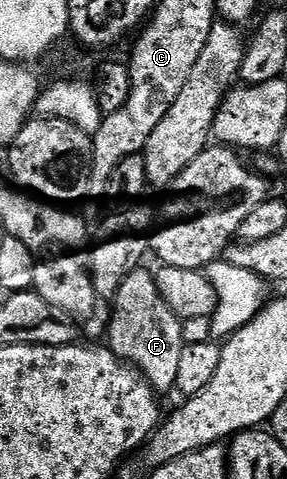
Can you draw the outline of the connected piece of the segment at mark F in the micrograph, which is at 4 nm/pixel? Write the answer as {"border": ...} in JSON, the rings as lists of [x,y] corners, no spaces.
{"border":[[[138,267],[125,276],[117,292],[112,294],[107,345],[116,357],[135,367],[154,391],[164,395],[177,383],[179,355],[185,345],[181,323],[181,318],[172,313],[167,303],[163,303],[156,276],[148,273],[145,267]]]}

